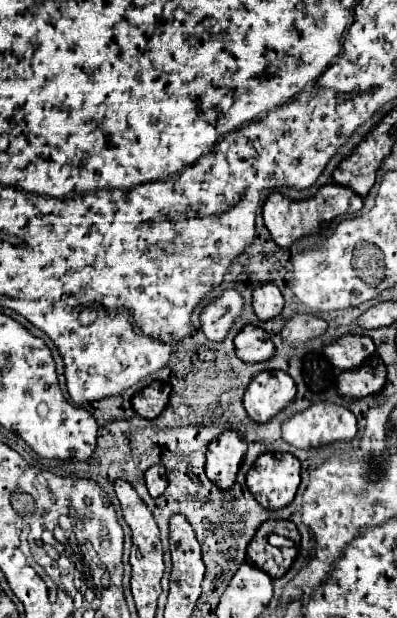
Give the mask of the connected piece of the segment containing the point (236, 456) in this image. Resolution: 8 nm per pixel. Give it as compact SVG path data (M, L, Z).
M223 432L209 444L205 474L221 490L235 484L237 470L245 458L245 440L237 432Z

